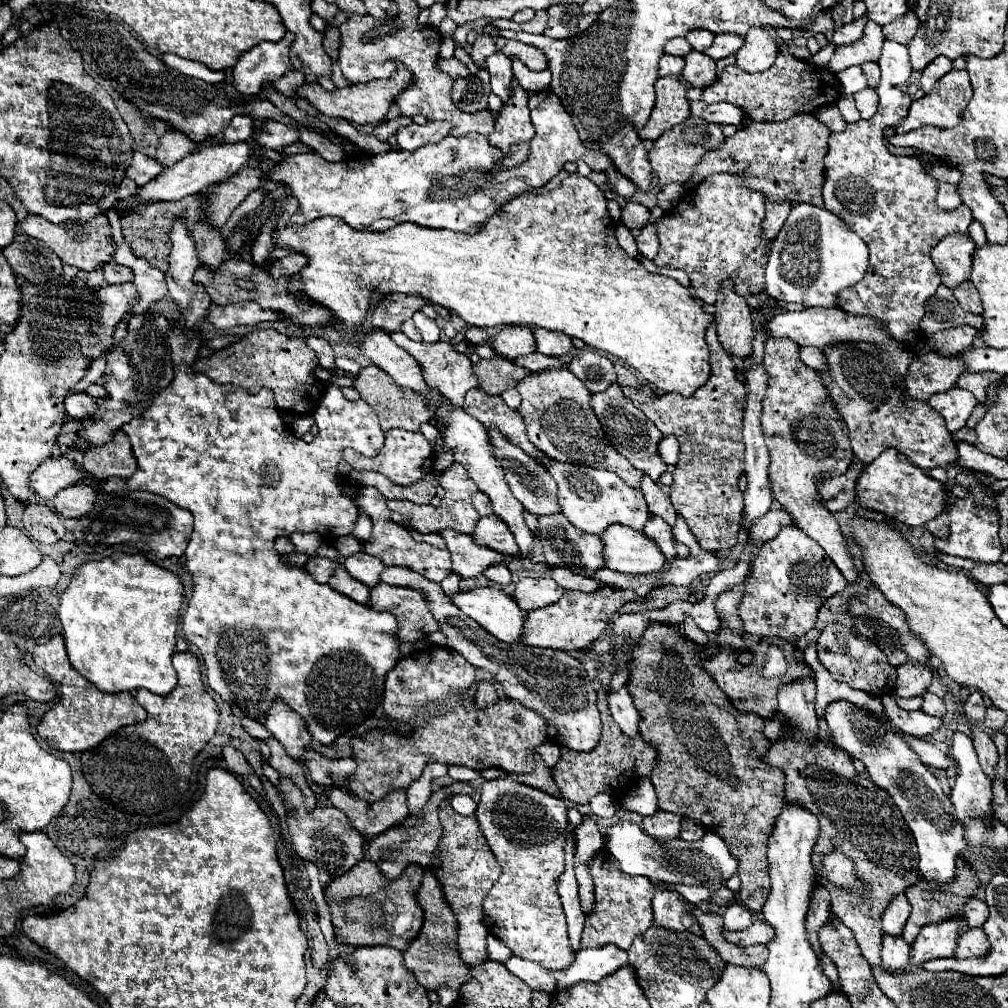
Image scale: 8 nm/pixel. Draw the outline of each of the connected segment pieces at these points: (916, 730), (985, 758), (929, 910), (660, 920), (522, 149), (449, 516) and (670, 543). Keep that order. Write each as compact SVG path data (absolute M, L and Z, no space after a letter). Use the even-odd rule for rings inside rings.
M882 695L882 705L884 705L886 717L898 729L906 731L908 735L926 737L932 735L934 731L938 731L938 727L942 725L942 719L930 717L924 711L904 711L904 709L900 709L898 703L896 703L896 699L892 695Z
M972 727L972 741L974 741L974 749L978 753L978 761L982 765L982 771L994 779L994 771L996 771L996 765L998 765L998 751L996 751L996 745L992 743L992 739L980 731L978 727Z
M966 861L966 863L958 863L958 875L954 875L954 883L946 883L946 887L930 887L930 883L922 883L922 879L912 885L910 889L906 889L906 899L912 905L912 913L906 921L904 927L904 941L912 943L920 931L920 927L930 925L930 923L940 923L946 919L964 919L964 907L968 903L970 897L976 895L980 887L980 881L976 877L976 869Z
M656 891L652 899L652 911L654 911L654 923L670 931L686 929L692 933L700 933L696 919L688 913L686 907L682 907L682 901L674 893Z
M512 83L512 95L496 113L496 129L488 137L492 145L504 151L504 161L500 167L516 167L528 157L528 143L534 137L534 127L530 123L530 109L528 109L528 93L518 85Z
M454 463L450 469L446 469L442 473L442 481L440 485L444 487L446 495L442 499L442 503L438 507L428 507L428 505L420 505L416 507L416 511L412 511L414 515L410 515L410 503L408 501L390 501L388 507L404 517L410 519L410 527L418 529L420 533L438 533L442 529L454 529L454 531L462 531L462 533L474 533L474 527L478 525L478 511L474 511L472 507L472 495L478 491L478 487L472 483L472 479L468 477L466 469L460 463Z
M650 515L648 523L646 523L646 527L642 531L644 531L644 535L648 535L658 545L658 549L666 555L666 559L676 557L672 527L668 523L664 523L662 519L658 519L658 515Z

